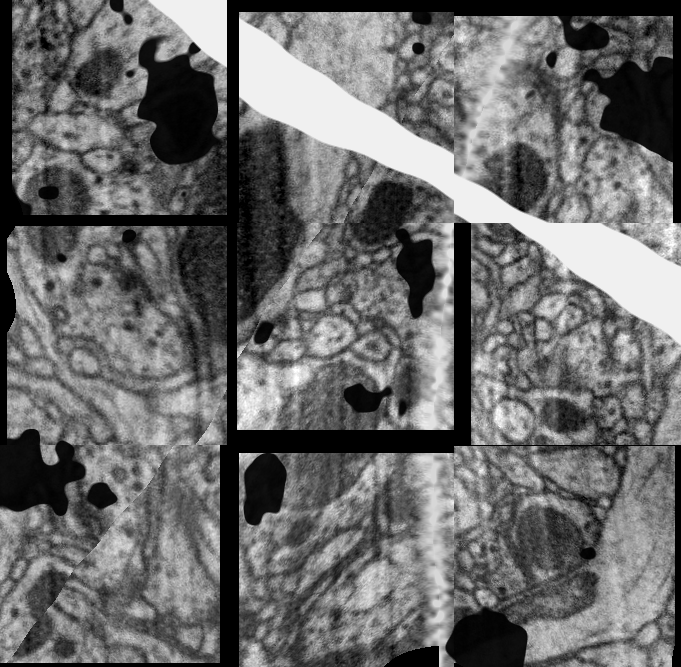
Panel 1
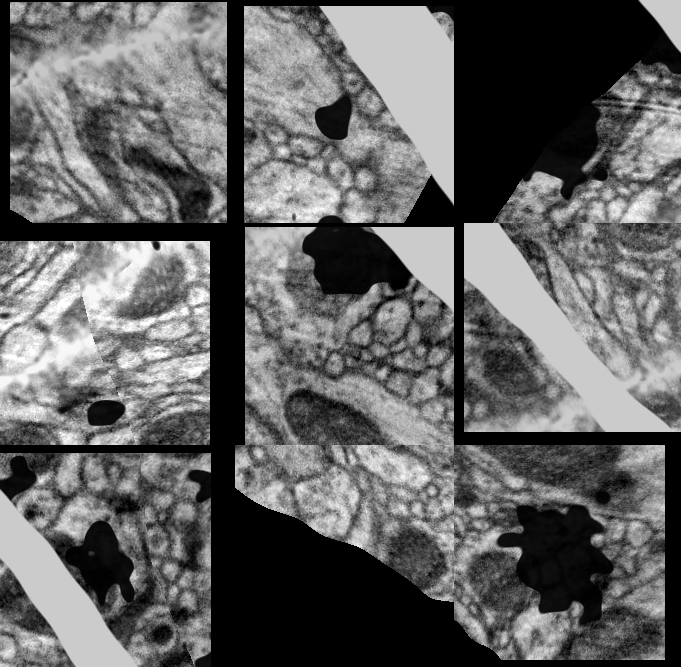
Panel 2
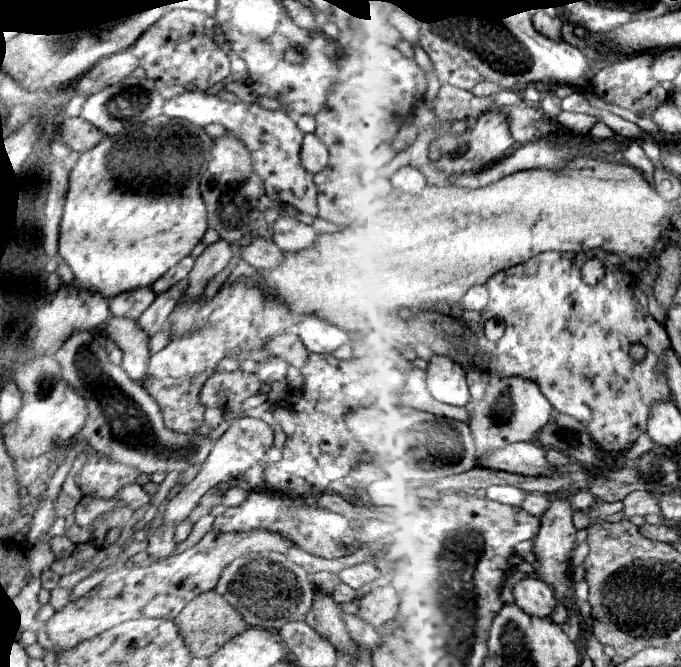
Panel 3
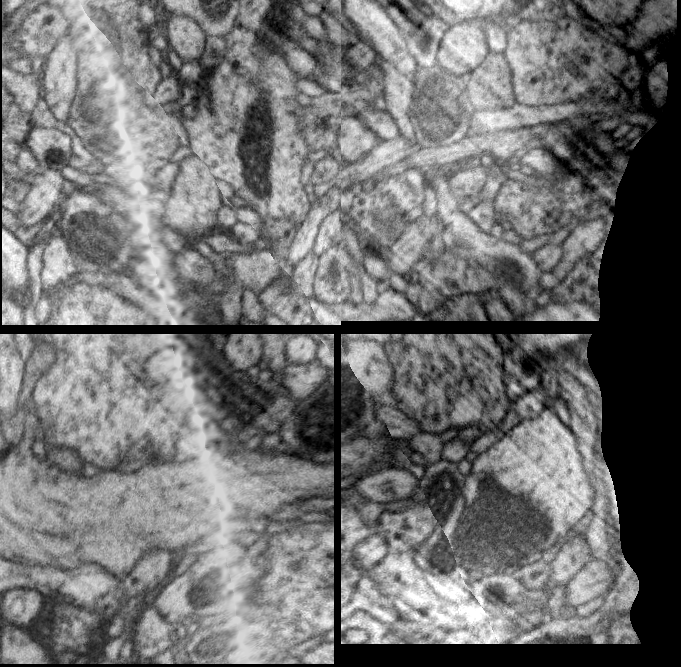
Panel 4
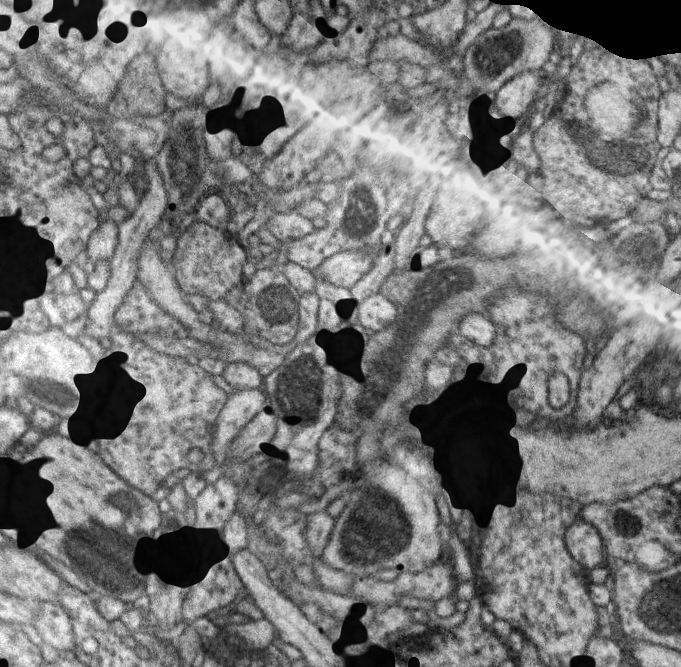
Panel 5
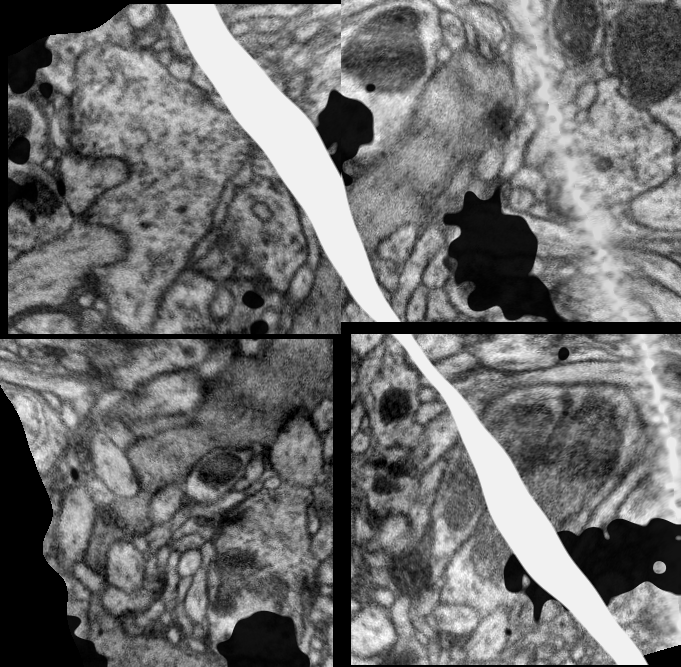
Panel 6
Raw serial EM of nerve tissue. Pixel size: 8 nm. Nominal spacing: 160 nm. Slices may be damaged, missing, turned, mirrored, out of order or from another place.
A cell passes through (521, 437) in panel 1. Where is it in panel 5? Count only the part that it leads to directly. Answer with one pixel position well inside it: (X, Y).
(512, 99)

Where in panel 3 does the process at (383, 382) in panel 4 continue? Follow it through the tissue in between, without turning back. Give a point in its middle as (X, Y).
(316, 335)

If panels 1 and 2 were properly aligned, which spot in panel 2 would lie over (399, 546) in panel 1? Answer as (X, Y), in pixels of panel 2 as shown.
(479, 367)

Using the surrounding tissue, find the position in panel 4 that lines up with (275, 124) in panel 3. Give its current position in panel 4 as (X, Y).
(396, 591)

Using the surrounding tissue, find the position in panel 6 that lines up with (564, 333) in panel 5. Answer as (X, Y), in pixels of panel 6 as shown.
(180, 367)

